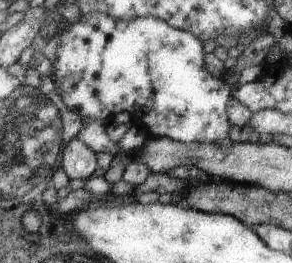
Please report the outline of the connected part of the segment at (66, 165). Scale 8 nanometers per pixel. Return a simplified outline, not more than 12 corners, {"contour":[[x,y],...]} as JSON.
{"contour":[[74,138],[60,166],[70,180],[88,180],[98,169],[96,153]]}

